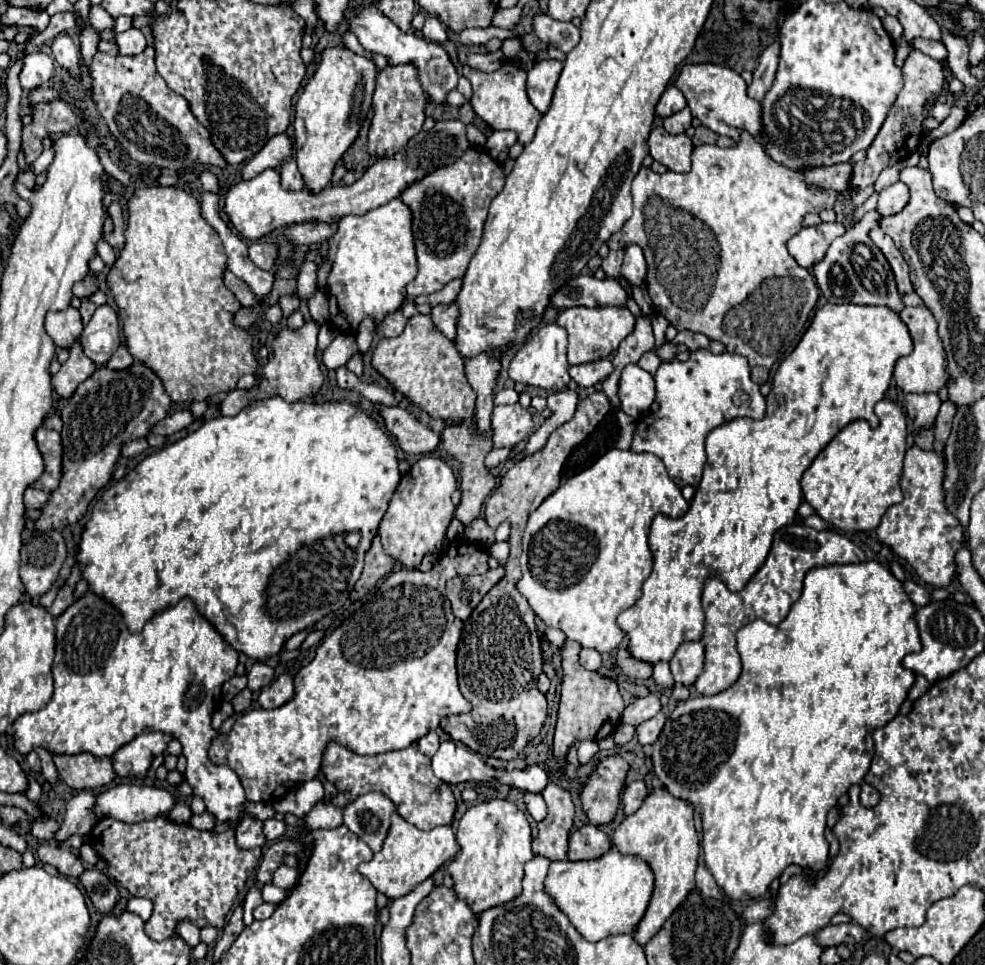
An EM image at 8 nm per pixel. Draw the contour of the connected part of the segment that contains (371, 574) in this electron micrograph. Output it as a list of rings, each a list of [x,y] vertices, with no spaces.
[[[379,535],[373,537],[373,543],[365,555],[365,567],[363,567],[363,573],[359,577],[359,581],[355,583],[353,591],[351,591],[351,599],[357,601],[361,597],[365,597],[369,593],[369,589],[373,589],[383,577],[387,577],[391,571],[393,571],[393,565],[395,565],[395,559],[391,559],[383,547],[381,547],[381,541],[379,541]]]

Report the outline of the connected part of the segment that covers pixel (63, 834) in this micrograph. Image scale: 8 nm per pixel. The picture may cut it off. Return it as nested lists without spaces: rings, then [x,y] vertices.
[[[77,793],[69,803],[67,803],[67,813],[65,819],[55,833],[55,841],[63,843],[69,839],[73,833],[77,835],[89,835],[91,827],[97,823],[95,815],[91,813],[91,807],[95,805],[95,795],[93,793]]]

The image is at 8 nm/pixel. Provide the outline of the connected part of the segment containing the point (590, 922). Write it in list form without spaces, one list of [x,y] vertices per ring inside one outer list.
[[[615,847],[593,861],[551,861],[547,879],[545,879],[545,891],[553,899],[553,903],[569,917],[573,927],[587,939],[587,941],[601,941],[609,935],[619,935],[619,933],[633,933],[641,917],[645,915],[649,897],[653,893],[653,871],[651,867],[635,857],[635,855],[621,855],[615,851]]]

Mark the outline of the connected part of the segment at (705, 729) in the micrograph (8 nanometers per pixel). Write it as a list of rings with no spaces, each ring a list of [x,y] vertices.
[[[867,561],[867,563],[829,565],[829,567],[811,569],[805,575],[803,595],[793,603],[789,615],[779,625],[769,625],[763,619],[755,619],[743,625],[737,631],[737,649],[743,661],[741,677],[735,681],[733,687],[729,687],[723,693],[709,695],[709,697],[707,695],[689,697],[687,701],[681,701],[673,709],[673,713],[667,717],[667,723],[659,739],[653,743],[653,771],[671,795],[689,801],[693,809],[701,815],[703,859],[715,883],[725,891],[729,899],[745,901],[747,897],[749,899],[765,897],[771,881],[777,879],[783,873],[783,869],[791,863],[803,869],[809,869],[813,873],[823,873],[827,869],[829,843],[823,835],[827,811],[837,805],[839,797],[845,795],[851,785],[861,783],[865,773],[869,771],[871,759],[875,755],[871,735],[877,727],[885,727],[897,715],[901,703],[907,697],[907,691],[915,683],[915,673],[905,669],[901,661],[907,653],[921,651],[921,639],[919,639],[919,631],[915,623],[915,605],[907,597],[899,579],[895,579],[893,573],[885,569],[883,565],[879,565],[877,561]]]

